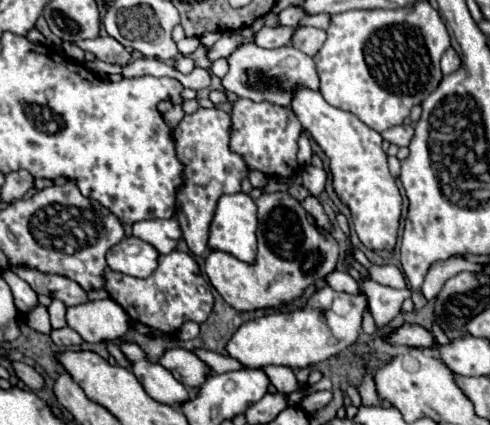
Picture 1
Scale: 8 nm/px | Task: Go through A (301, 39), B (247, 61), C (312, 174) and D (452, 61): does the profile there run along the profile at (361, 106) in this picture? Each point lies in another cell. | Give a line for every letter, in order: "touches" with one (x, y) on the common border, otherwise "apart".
A: touches (323, 43)
B: touches (316, 72)
C: apart
D: touches (440, 60)

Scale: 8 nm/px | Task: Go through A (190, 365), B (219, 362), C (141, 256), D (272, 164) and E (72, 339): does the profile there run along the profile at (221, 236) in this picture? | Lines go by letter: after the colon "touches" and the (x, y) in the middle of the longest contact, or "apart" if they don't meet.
A: apart
B: apart
C: apart
D: apart
E: apart

